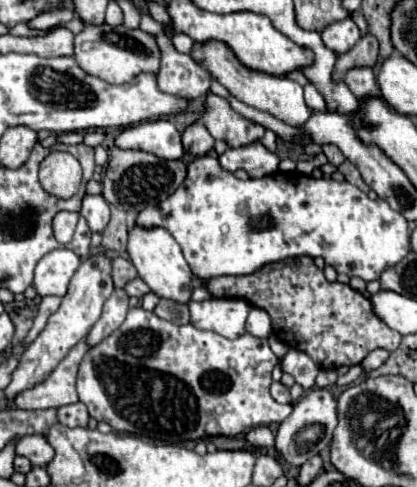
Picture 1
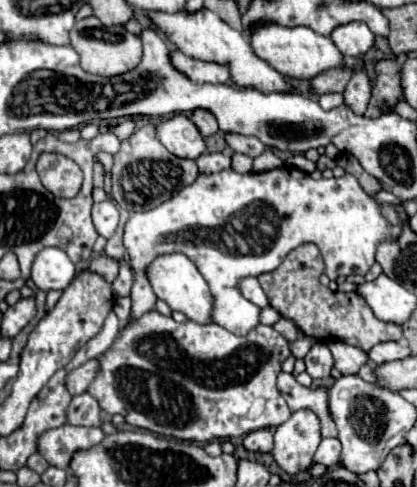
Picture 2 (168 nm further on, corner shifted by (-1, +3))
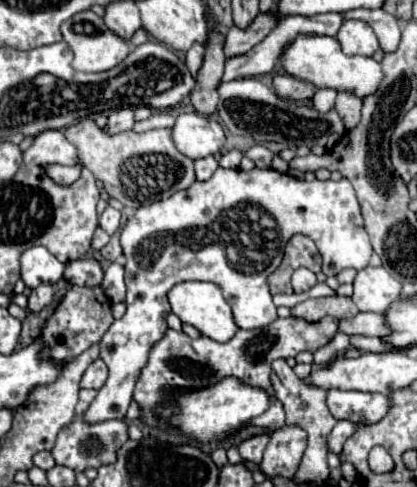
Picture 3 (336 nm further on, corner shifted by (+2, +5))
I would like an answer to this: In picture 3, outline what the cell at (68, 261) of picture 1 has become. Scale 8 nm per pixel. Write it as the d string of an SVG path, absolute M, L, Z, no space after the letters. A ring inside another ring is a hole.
M33 246L21 256L21 278L25 286L37 288L39 284L57 284L63 278L65 264L61 264L43 246Z

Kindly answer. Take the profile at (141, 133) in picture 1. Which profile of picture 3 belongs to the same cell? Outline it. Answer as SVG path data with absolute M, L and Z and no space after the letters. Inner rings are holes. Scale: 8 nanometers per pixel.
M199 112L179 114L171 128L175 148L191 160L217 154L225 144L223 126Z

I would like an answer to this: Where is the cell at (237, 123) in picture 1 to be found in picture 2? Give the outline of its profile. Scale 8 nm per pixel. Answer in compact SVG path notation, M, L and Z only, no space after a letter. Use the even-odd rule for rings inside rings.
M226 134L226 142L228 142L228 146L230 146L234 152L246 154L246 156L250 156L250 158L256 158L256 156L260 156L260 154L266 150L266 146L264 146L260 140L256 140L254 136Z

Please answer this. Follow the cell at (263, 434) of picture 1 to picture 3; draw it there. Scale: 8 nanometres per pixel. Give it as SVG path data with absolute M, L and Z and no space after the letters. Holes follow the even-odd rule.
M259 434L259 436L251 436L251 438L243 440L243 442L239 444L239 454L241 454L241 458L247 460L247 462L259 464L261 458L263 458L263 450L265 450L267 442L269 442L269 434Z

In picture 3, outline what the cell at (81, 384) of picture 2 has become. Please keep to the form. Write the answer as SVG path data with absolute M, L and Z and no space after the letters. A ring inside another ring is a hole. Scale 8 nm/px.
M97 358L83 374L81 378L81 388L93 388L99 390L107 380L107 366L105 362L101 362L101 358Z

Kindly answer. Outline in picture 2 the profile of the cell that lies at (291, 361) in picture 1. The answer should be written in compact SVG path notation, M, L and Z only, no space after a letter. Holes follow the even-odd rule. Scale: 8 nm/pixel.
M318 342L316 346L312 346L312 350L304 358L304 362L306 362L306 372L312 378L328 378L330 370L334 368L334 358L332 358L326 342Z

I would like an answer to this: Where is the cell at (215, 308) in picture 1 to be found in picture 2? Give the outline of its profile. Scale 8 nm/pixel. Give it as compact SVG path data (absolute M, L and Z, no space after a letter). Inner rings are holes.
M294 166L276 168L268 172L250 172L238 174L234 170L222 170L210 176L198 176L194 184L182 188L176 196L168 202L156 206L148 212L136 212L124 226L124 248L128 252L128 264L134 272L134 286L132 286L132 320L138 320L142 314L148 314L156 306L156 294L148 280L148 266L154 258L162 254L182 252L188 256L198 272L206 278L216 304L216 324L224 326L226 330L246 336L252 328L260 324L260 306L246 300L238 288L238 282L248 276L262 276L266 272L274 272L284 254L292 248L300 246L302 242L314 242L324 260L332 260L332 280L338 276L348 274L366 274L368 268L374 264L376 244L380 240L396 240L400 236L400 228L392 228L378 210L378 204L360 188L358 180L352 174L344 174L342 178L310 178L306 172L296 170Z

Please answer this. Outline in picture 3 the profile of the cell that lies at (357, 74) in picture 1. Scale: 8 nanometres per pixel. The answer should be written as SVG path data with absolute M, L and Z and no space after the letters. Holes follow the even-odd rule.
M339 92L337 94L337 102L335 102L335 110L339 112L339 116L343 118L345 126L351 130L359 118L361 118L361 106L363 100L357 98L353 92Z

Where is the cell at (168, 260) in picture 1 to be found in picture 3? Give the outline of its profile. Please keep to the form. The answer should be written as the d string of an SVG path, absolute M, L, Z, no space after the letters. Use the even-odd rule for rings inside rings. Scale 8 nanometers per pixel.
M179 282L177 286L173 286L173 290L169 290L167 298L171 304L171 312L175 312L181 322L195 326L203 336L209 336L217 342L227 342L237 332L231 308L213 282Z

